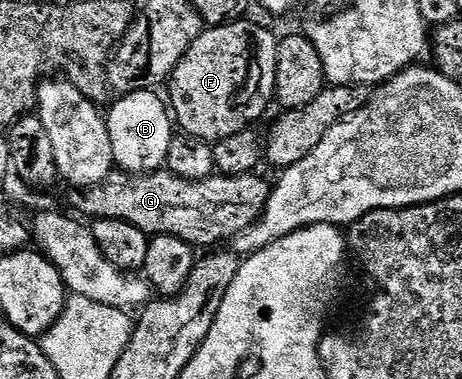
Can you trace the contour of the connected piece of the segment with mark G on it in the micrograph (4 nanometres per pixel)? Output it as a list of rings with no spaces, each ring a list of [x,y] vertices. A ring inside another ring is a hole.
[[[112,171],[99,185],[72,192],[75,194],[71,197],[71,205],[76,214],[84,213],[79,215],[87,219],[121,219],[133,223],[133,227],[151,237],[173,235],[192,247],[215,247],[218,241],[230,242],[265,211],[272,186],[266,185],[259,176],[258,172],[253,172],[236,177],[212,175],[200,181],[190,181],[170,171]]]

